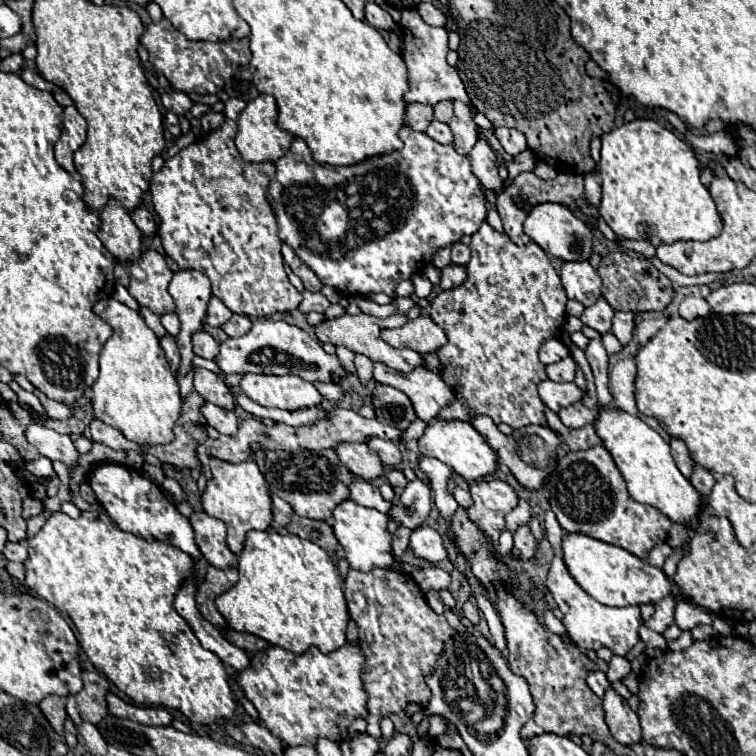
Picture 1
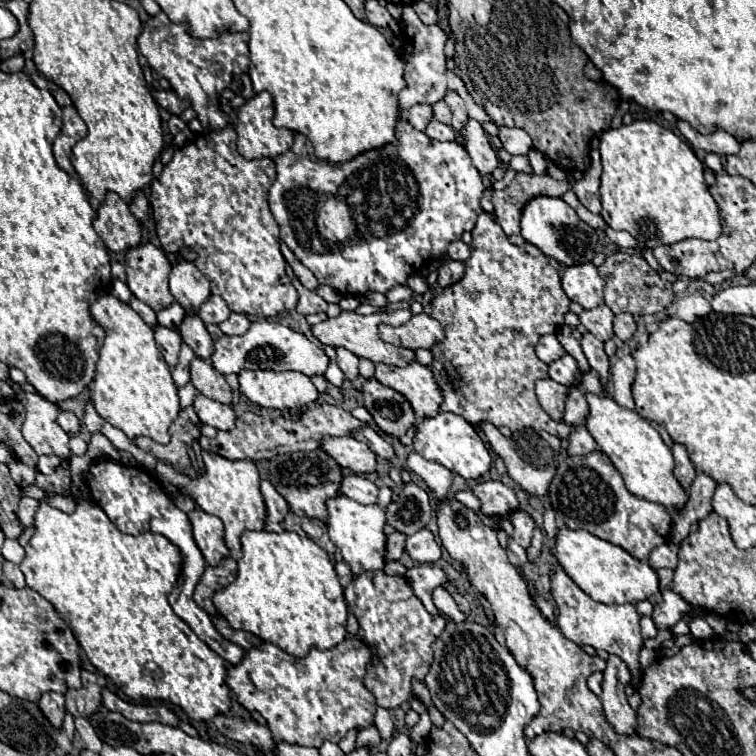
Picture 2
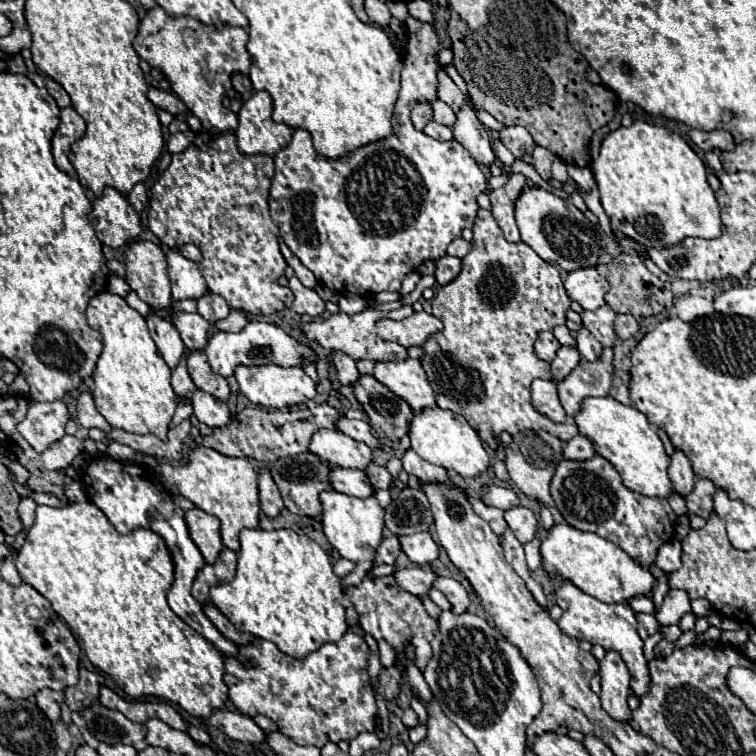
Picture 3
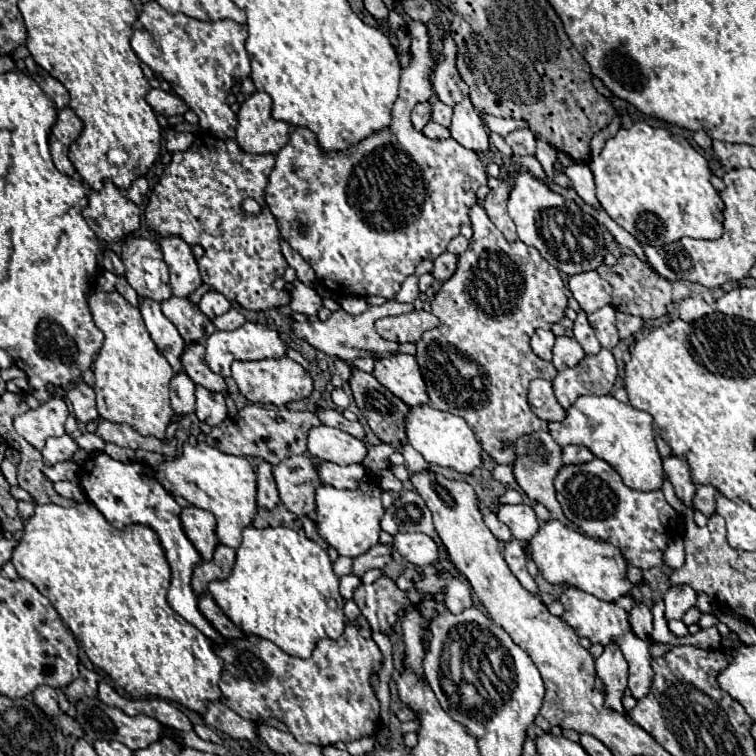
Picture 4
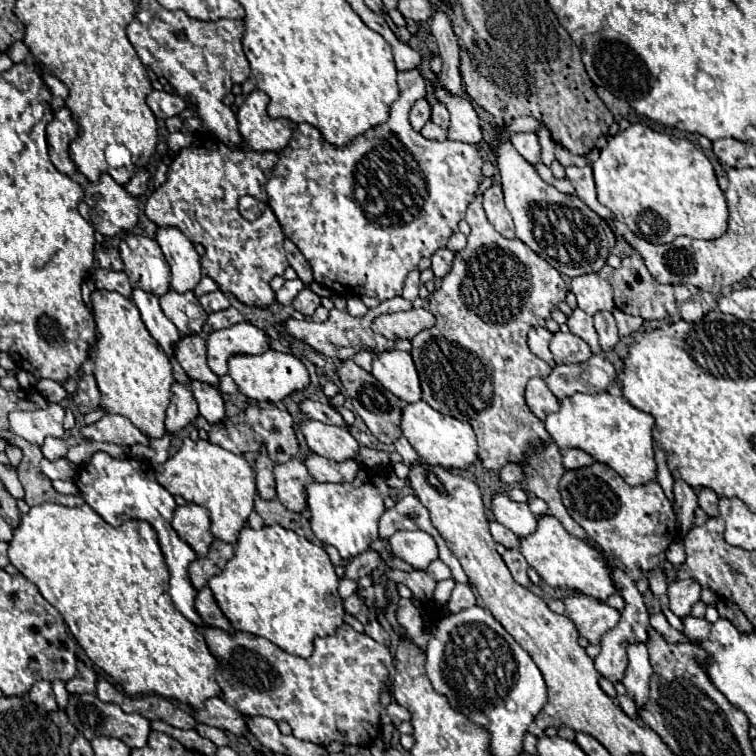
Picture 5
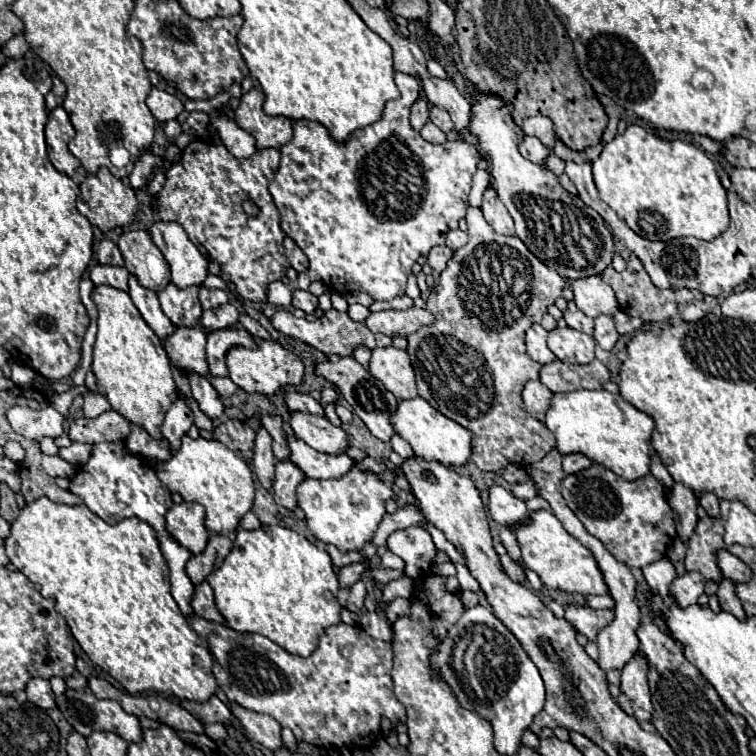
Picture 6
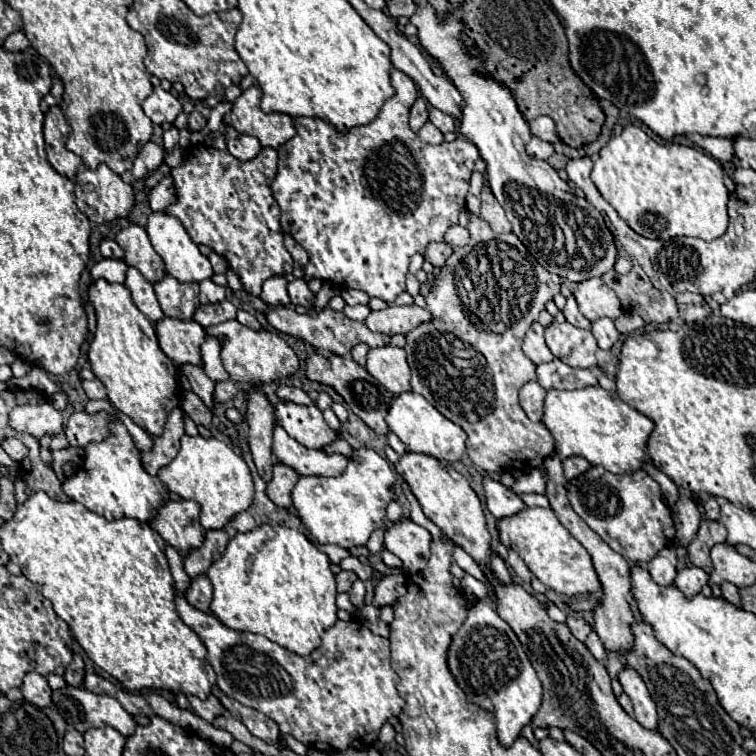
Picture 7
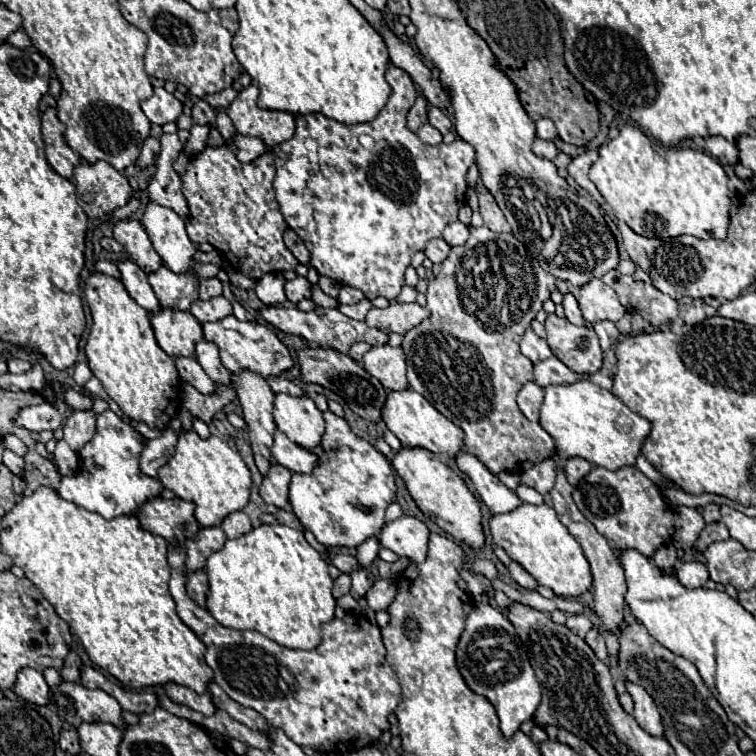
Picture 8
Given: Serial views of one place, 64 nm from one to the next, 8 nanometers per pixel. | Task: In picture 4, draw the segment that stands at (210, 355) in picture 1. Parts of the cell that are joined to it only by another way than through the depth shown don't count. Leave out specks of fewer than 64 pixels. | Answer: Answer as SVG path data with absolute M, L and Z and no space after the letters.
M172 296L164 300L162 312L178 328L184 342L200 342L204 336L204 326L210 322L188 298Z

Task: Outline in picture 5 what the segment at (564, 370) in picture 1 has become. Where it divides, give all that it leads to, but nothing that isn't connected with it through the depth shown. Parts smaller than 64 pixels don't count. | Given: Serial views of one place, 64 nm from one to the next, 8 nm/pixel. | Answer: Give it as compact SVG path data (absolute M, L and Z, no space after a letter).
M556 332L550 340L550 352L558 364L576 364L586 362L592 356L590 346L572 332Z

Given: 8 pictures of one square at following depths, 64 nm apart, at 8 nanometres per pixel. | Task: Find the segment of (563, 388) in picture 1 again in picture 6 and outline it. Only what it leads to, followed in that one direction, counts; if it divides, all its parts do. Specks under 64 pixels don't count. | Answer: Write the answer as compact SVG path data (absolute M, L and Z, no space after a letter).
M540 380L526 382L526 386L522 390L524 410L540 422L544 420L544 414L550 408L550 398L552 398L552 392Z

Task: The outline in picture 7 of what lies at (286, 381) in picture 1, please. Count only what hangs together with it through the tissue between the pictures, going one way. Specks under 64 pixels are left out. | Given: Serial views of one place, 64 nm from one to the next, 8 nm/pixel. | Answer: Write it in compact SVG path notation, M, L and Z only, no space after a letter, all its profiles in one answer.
M226 320L216 326L206 328L208 336L218 336L222 342L222 364L232 380L244 382L244 384L268 384L278 382L280 378L292 376L298 370L298 358L292 352L292 348L270 330L252 330L238 320Z

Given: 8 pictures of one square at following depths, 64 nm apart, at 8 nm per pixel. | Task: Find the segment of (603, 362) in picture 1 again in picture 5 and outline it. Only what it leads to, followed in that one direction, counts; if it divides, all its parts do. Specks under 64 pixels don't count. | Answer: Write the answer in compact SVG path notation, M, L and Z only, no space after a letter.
M574 308L572 314L568 316L568 328L570 328L572 334L578 334L584 342L588 342L594 352L600 350L600 346L598 346L598 334L596 334L594 324L592 324L592 316L588 316L586 312L582 312L580 308Z

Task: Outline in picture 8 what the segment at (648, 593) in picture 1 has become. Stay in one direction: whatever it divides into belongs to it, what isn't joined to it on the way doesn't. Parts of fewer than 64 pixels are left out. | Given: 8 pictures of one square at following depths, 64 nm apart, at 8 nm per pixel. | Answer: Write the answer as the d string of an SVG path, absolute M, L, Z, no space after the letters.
M522 502L512 512L492 514L490 534L496 546L504 548L512 560L516 560L528 574L532 574L538 580L538 584L550 588L556 596L576 598L592 588L590 564L584 558L580 544L558 520L554 508L546 504L534 506Z

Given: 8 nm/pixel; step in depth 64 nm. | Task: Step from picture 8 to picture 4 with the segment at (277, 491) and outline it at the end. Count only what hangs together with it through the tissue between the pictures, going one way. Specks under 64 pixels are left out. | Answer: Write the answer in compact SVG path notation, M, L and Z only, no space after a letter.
M306 454L286 458L286 462L280 462L278 466L274 466L274 478L278 484L282 504L294 514L314 518L314 490L322 484L322 482L318 482L318 472L314 470L314 460Z

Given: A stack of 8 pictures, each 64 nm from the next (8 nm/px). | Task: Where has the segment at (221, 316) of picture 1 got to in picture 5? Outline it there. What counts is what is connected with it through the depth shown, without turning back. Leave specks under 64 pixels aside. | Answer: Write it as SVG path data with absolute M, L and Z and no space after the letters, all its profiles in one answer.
M216 290L216 292L210 292L210 294L202 294L200 296L200 304L206 310L206 314L218 312L218 310L224 310L226 306L230 306L228 296L222 290Z

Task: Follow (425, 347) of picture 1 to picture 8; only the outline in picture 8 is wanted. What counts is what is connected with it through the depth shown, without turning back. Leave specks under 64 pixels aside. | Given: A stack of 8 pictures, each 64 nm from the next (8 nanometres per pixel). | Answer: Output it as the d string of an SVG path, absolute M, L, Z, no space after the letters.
M392 300L390 306L386 306L386 308L370 308L366 314L366 324L374 326L386 334L390 334L390 332L406 334L408 330L418 326L428 316L430 316L430 312L416 302L400 304L400 302Z

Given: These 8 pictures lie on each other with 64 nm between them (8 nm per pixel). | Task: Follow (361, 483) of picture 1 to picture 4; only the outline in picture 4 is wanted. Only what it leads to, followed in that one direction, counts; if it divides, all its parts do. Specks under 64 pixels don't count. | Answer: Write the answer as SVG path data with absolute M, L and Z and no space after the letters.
M318 462L316 470L322 484L330 484L334 488L346 488L346 490L354 490L354 486L358 486L358 482L364 478L364 468L360 464L340 466L332 462Z

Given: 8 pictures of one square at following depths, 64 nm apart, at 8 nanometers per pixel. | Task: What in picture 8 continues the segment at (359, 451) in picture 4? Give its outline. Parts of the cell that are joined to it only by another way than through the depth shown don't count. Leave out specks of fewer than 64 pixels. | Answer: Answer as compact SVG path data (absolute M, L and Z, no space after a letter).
M276 394L274 400L276 426L296 444L314 448L320 444L324 434L322 412L314 406L310 396Z

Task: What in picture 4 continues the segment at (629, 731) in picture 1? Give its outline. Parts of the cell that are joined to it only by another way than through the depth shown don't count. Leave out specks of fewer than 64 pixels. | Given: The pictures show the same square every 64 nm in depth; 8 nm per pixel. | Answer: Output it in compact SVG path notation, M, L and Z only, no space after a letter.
M618 644L604 646L604 652L596 658L596 674L606 684L606 704L618 712L624 712L622 690L628 682L628 662Z

